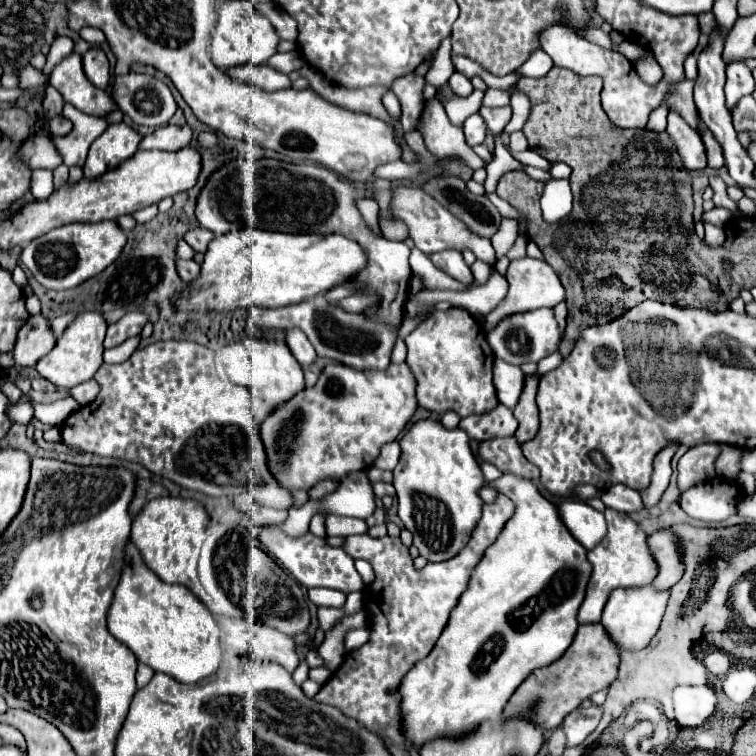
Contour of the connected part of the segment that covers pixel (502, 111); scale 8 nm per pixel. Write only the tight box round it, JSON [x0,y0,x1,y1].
[480,105,512,135]

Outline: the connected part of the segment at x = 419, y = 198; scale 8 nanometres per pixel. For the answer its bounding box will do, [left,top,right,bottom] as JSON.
[388,187,496,263]

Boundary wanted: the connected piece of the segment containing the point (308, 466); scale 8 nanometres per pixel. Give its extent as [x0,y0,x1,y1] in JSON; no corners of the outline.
[260,363,416,493]

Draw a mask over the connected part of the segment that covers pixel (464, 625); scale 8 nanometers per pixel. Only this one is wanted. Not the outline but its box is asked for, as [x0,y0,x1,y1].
[400,473,592,751]

